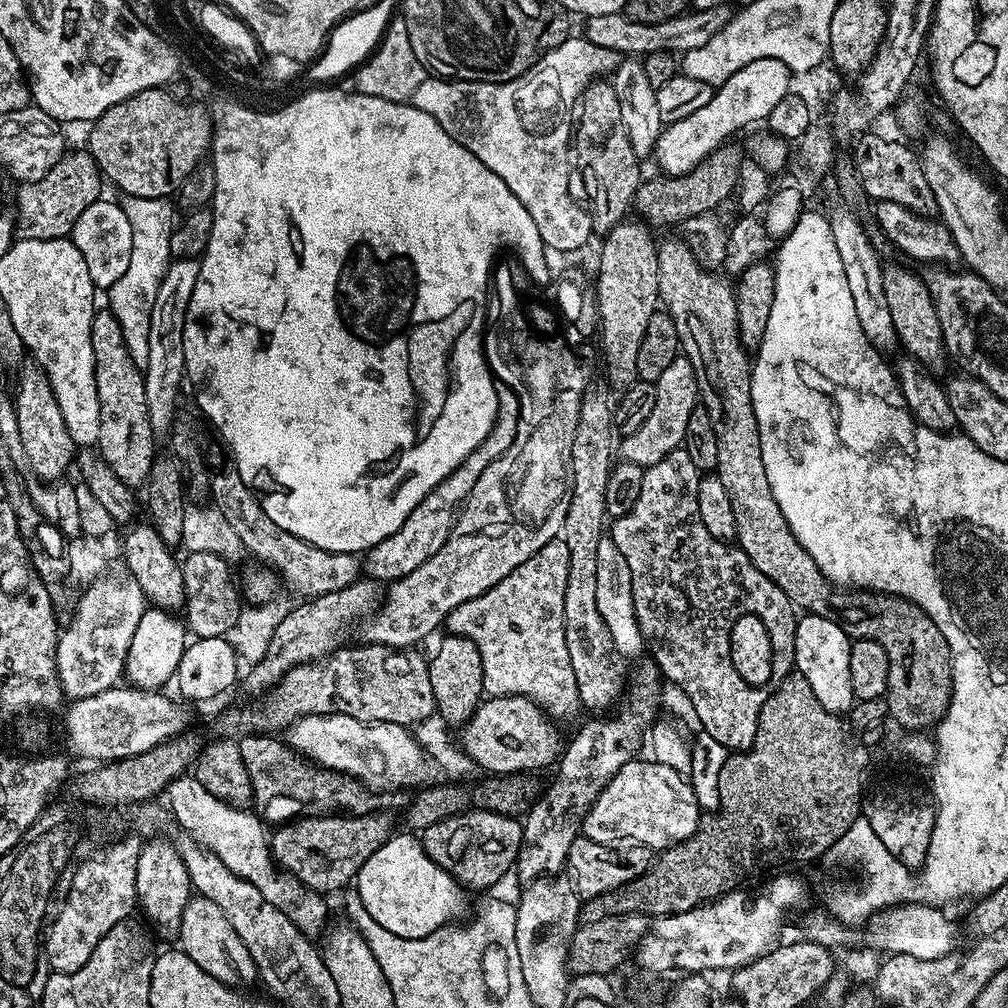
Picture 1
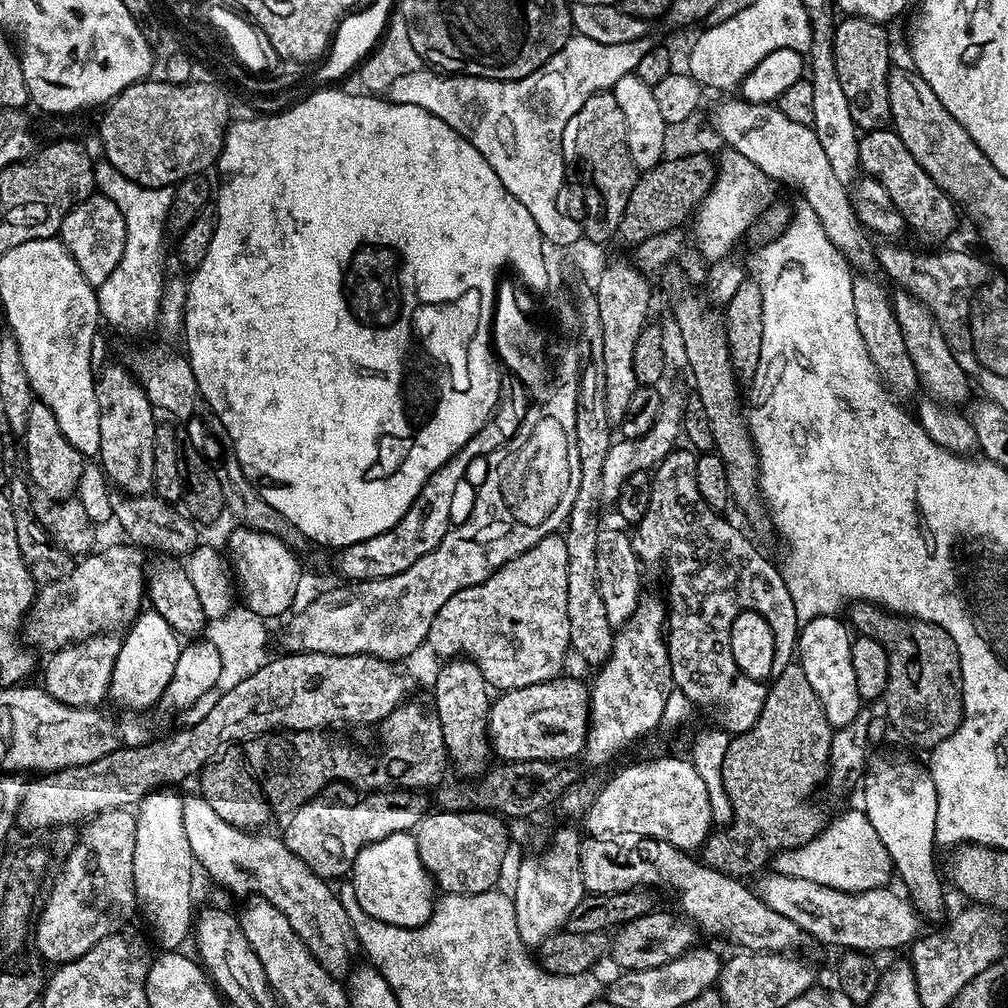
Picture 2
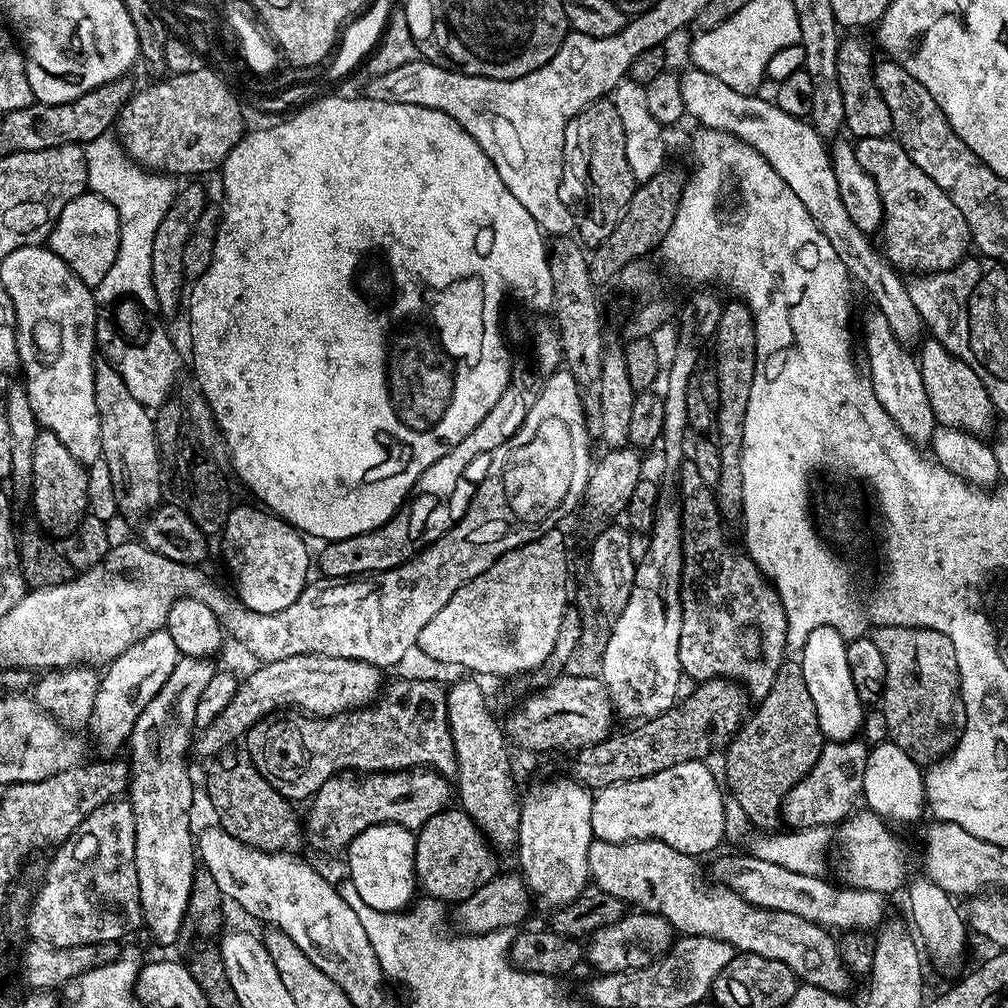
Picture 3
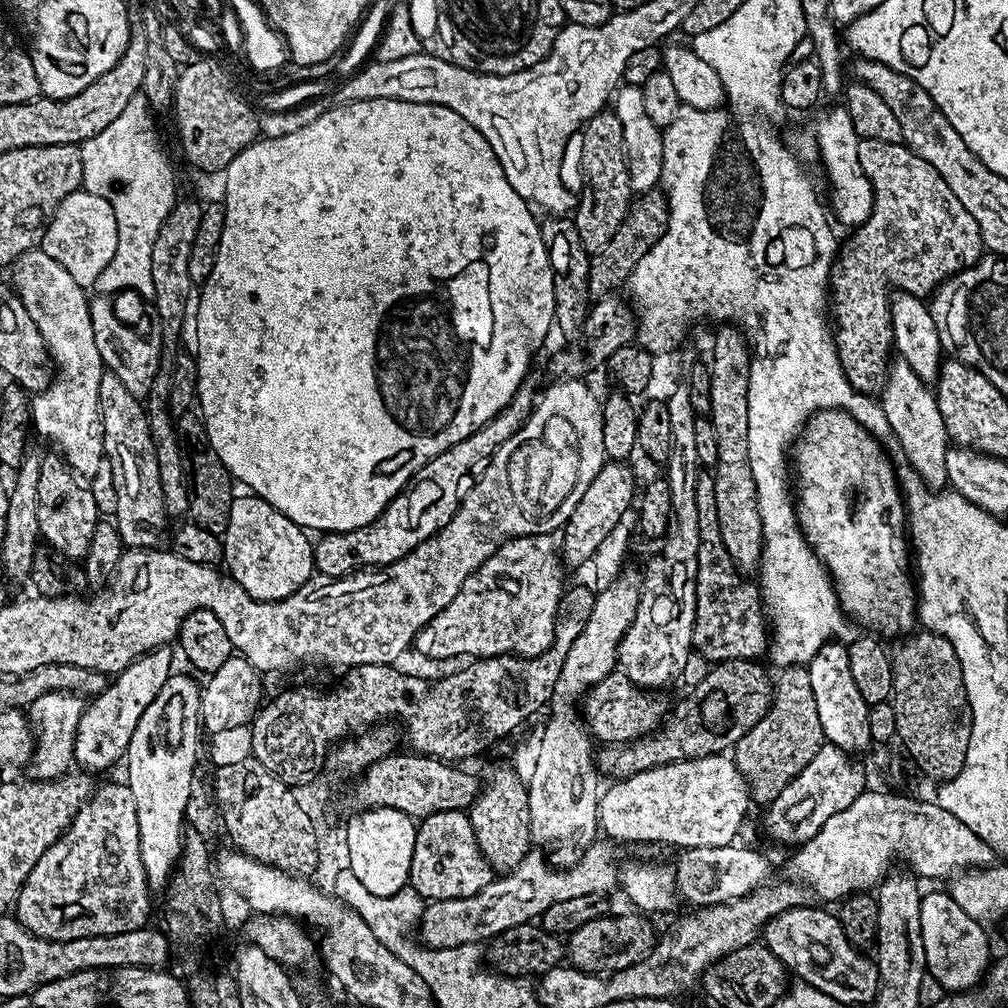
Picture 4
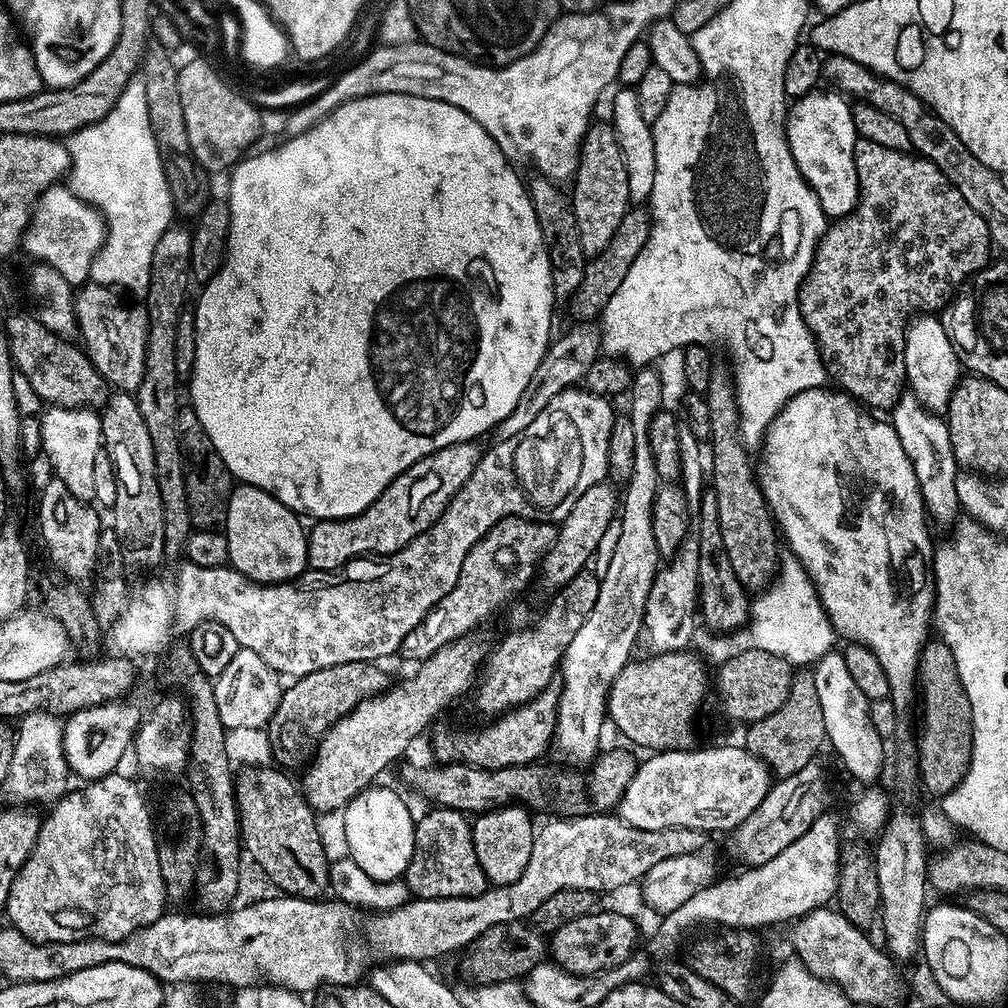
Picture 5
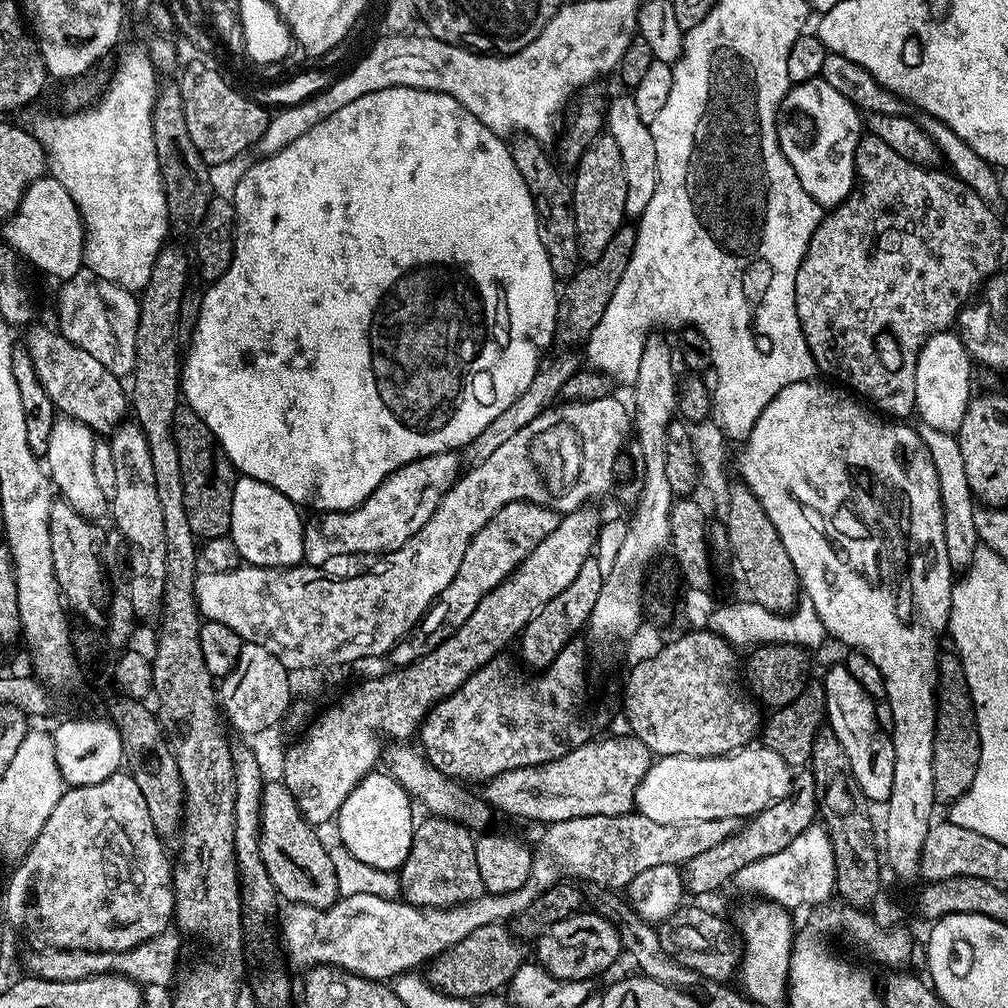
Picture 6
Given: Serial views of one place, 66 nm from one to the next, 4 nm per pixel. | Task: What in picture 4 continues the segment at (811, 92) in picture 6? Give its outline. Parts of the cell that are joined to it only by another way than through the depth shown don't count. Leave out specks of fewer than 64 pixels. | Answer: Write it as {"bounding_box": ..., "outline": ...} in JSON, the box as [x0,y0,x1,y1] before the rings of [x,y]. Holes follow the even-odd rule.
{"bounding_box":[814,106,872,230],"outline":[[[842,106],[832,108],[814,127],[816,151],[819,163],[824,163],[824,172],[828,175],[828,188],[832,191],[832,208],[836,216],[848,227],[855,230],[870,218],[872,213],[872,187],[862,170],[862,162],[858,162],[858,142],[860,137],[854,130],[854,122],[850,122],[850,114]]]}

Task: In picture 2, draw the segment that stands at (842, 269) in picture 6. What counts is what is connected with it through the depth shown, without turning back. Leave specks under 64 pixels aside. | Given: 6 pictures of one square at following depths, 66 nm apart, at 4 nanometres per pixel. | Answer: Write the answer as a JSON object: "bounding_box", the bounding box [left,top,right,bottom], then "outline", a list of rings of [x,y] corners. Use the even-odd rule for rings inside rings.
{"bounding_box":[860,131,956,240],"outline":[[[895,131],[865,132],[860,136],[860,167],[871,179],[877,180],[890,194],[894,206],[902,214],[905,225],[928,240],[944,240],[956,228],[956,208],[953,197],[933,182],[926,170],[906,150]]]}

